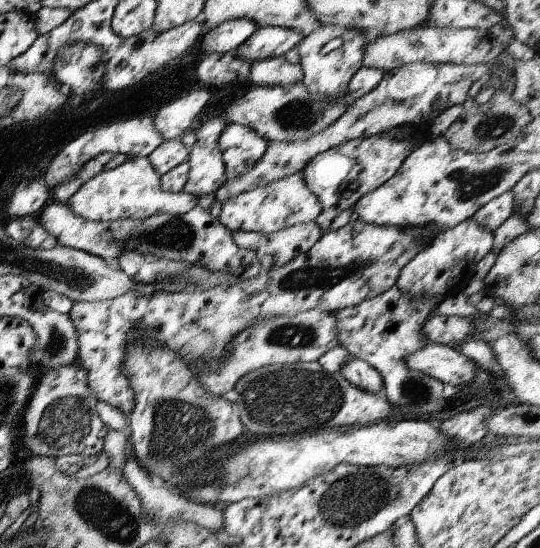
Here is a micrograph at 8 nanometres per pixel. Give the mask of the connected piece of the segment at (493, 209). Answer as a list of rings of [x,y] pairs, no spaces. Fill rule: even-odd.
[[[508,190],[484,204],[472,218],[476,222],[480,222],[480,226],[484,226],[484,230],[495,232],[499,226],[502,226],[512,216],[512,212],[515,210],[515,202],[513,190]]]

